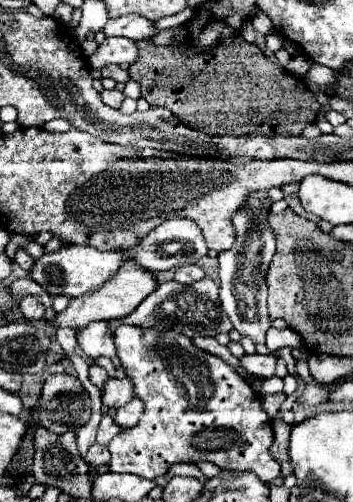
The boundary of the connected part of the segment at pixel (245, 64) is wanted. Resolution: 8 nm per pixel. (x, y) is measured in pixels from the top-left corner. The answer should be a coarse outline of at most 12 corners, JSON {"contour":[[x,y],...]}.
{"contour":[[234,35],[136,41],[130,79],[206,135],[300,135],[320,103]]}

